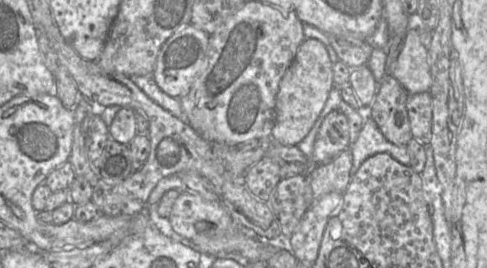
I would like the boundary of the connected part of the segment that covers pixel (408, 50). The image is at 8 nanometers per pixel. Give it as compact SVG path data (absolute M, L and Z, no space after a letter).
M409 28L403 38L402 48L394 63L392 76L408 95L429 92L432 78L428 51L420 41L419 31Z

